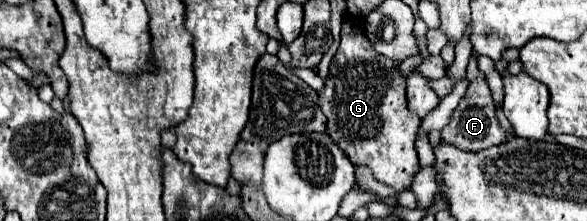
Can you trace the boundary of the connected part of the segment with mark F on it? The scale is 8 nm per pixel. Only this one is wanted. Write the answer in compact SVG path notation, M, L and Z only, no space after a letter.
M476 78L470 82L464 98L460 100L458 108L454 110L454 116L452 116L452 122L442 130L442 140L460 148L460 150L484 150L484 148L490 148L490 146L498 146L506 140L506 132L500 128L500 122L496 118L496 108L494 108L494 102L492 102L492 96L490 96L490 88L486 84L484 78Z

